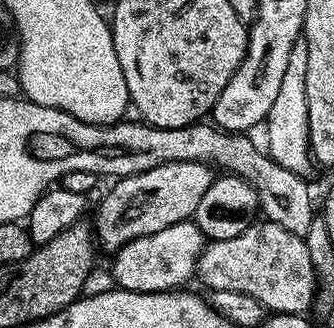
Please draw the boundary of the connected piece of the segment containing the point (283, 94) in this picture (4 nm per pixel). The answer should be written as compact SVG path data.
M298 40L291 48L291 56L287 59L287 72L283 76L283 85L279 87L279 96L275 96L275 104L271 104L271 112L267 119L269 126L269 146L267 153L283 168L305 176L315 166L309 146L309 113L307 112L307 44Z

